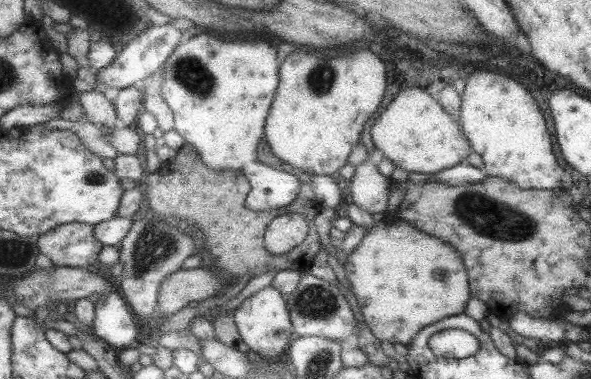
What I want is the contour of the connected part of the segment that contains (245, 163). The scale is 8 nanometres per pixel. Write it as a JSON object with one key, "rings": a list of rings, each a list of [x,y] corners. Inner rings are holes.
{"rings":[[[199,34],[186,37],[161,67],[161,94],[174,113],[174,129],[185,140],[195,146],[203,163],[215,170],[242,169],[251,184],[246,197],[247,208],[253,211],[267,211],[293,203],[300,193],[300,180],[287,171],[267,169],[259,163],[258,147],[264,139],[264,127],[275,91],[279,85],[279,61],[277,47],[267,39],[249,41],[244,37],[219,39]]]}

